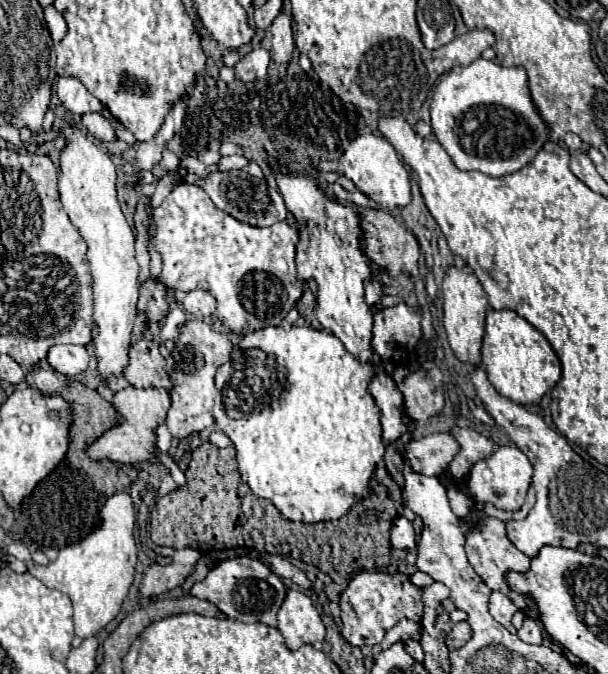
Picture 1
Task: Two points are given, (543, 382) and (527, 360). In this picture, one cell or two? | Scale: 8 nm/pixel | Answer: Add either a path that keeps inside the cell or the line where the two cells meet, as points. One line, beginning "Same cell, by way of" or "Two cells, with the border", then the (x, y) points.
Same cell, by way of (528, 376)

